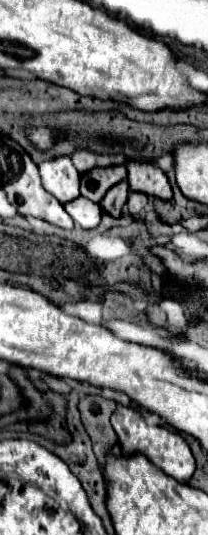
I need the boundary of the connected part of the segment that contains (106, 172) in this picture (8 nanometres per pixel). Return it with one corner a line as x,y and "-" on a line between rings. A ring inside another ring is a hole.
125,165
95,167
81,173
81,195
99,203
117,181
125,179

